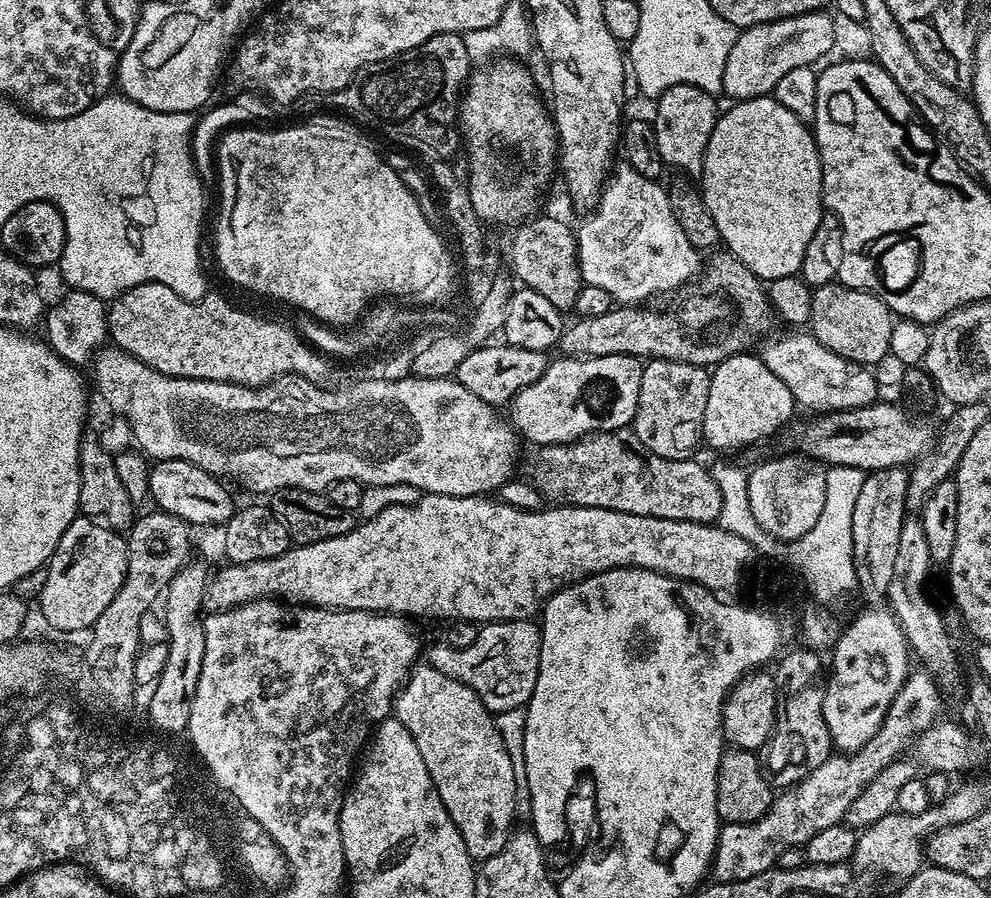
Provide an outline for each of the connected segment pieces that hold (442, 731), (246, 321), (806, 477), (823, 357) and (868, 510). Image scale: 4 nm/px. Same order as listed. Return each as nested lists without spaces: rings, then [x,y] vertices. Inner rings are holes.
[[[424,662],[412,669],[411,676],[396,696],[394,716],[406,726],[406,730],[410,730],[422,753],[422,762],[426,762],[426,770],[438,790],[438,798],[442,798],[442,806],[446,806],[458,834],[462,834],[462,842],[466,842],[466,850],[473,862],[483,862],[498,854],[512,835],[517,817],[514,767],[498,734],[495,715],[480,701],[478,694],[470,690],[470,686]]]
[[[139,284],[127,288],[107,305],[111,343],[167,376],[213,380],[261,388],[279,376],[305,376],[323,385],[329,361],[291,327],[235,308],[220,296],[183,300],[170,286]]]
[[[782,456],[751,469],[748,475],[748,497],[755,519],[775,541],[797,540],[818,522],[826,502],[827,467],[818,460],[805,457]]]
[[[796,330],[793,336],[780,336],[777,340],[768,338],[763,341],[764,349],[758,352],[760,361],[778,378],[782,378],[786,390],[790,390],[793,401],[804,408],[809,408],[812,414],[827,414],[830,412],[842,412],[845,408],[865,408],[867,404],[877,403],[878,385],[875,371],[863,364],[856,364],[853,360],[842,358],[834,354],[834,350],[826,350],[822,342],[818,342],[811,334],[804,330]]]
[[[903,465],[880,468],[865,475],[861,493],[851,515],[851,552],[855,568],[857,593],[888,593],[894,576],[895,555],[898,554],[898,539],[908,514],[905,502],[909,486],[909,471]]]

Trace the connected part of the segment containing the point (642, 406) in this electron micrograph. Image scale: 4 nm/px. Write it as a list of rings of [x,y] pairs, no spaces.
[[[649,359],[640,370],[638,386],[638,406],[631,427],[636,437],[654,454],[671,460],[690,460],[697,455],[696,447],[701,447],[704,435],[704,415],[706,414],[706,398],[710,398],[709,369],[698,364],[687,364],[677,360]]]

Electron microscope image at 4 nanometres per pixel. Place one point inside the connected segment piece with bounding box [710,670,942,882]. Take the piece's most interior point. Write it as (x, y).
(821, 800)

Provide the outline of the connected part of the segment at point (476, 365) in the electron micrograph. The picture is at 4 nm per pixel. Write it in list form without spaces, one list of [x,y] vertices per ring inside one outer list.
[[[492,342],[487,346],[473,348],[458,366],[454,378],[462,386],[466,386],[466,390],[470,390],[474,398],[482,398],[482,402],[493,406],[501,406],[500,404],[508,406],[519,392],[526,390],[526,386],[530,386],[530,382],[538,382],[538,378],[542,378],[542,374],[548,369],[550,360],[542,352],[515,348],[513,344],[507,342],[496,343]]]

